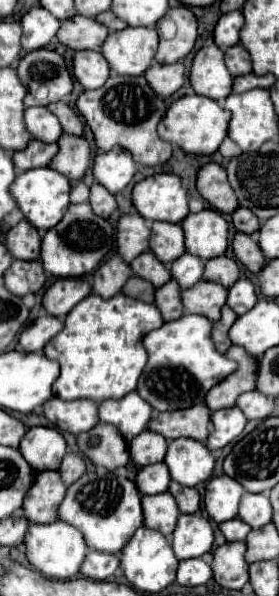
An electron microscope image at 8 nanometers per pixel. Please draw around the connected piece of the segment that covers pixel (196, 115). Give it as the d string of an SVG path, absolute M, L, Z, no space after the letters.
M192 94L192 96L182 96L178 98L164 114L160 126L158 126L158 136L178 148L182 148L186 154L202 154L210 156L218 150L220 142L226 138L228 132L228 122L230 122L230 112L224 110L218 102Z

